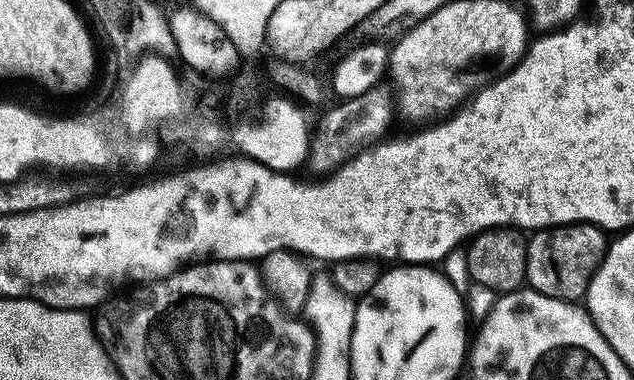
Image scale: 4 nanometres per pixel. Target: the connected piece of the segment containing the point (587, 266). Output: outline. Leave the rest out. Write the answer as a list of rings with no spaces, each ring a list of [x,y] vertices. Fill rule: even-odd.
[[[579,222],[535,231],[527,243],[527,285],[551,298],[580,300],[587,295],[593,272],[604,258],[608,238],[599,226]]]

